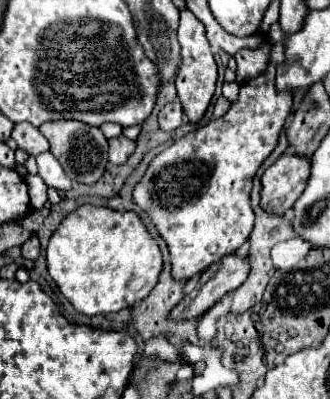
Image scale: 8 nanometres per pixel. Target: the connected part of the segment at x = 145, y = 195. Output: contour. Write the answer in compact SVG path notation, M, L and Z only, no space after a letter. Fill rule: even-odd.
M273 43L267 71L239 89L239 99L231 109L205 127L189 131L153 157L143 179L133 187L133 203L149 215L167 243L171 275L177 281L203 273L249 239L253 229L253 211L249 205L253 177L275 149L293 103L289 91L277 93L275 89L275 67L281 61L283 47Z

